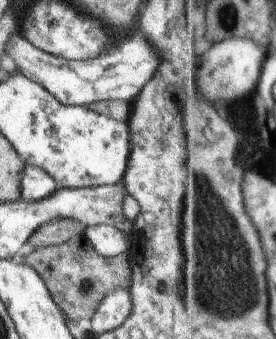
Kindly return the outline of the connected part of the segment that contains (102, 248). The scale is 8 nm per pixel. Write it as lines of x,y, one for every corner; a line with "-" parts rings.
108,225
85,227
82,235
91,244
94,252
104,257
116,256
122,252
128,253
131,245
122,230

